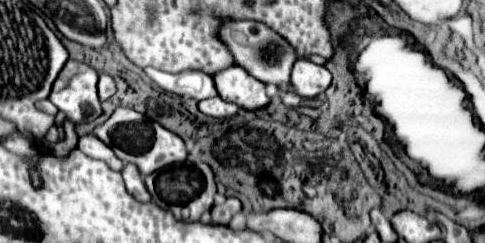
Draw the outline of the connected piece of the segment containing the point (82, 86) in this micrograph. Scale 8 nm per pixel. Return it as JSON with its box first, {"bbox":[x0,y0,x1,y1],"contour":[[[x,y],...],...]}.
{"bbox":[50,59,102,123],"contour":[[[68,59],[54,81],[50,101],[74,123],[94,121],[102,113],[96,83],[98,77],[74,77],[74,61]]]}

